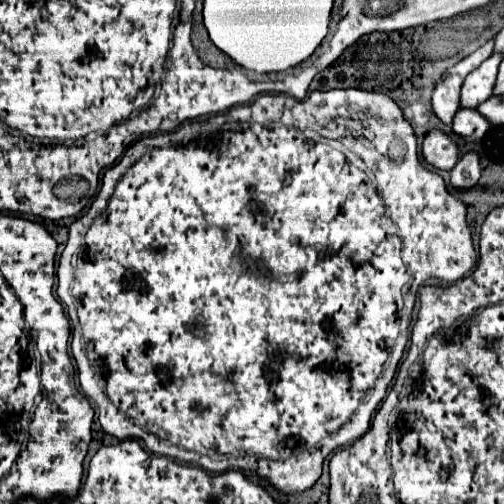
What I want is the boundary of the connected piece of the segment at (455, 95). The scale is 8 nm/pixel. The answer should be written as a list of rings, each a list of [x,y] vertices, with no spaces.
[[[486,42],[482,48],[478,48],[476,52],[472,52],[468,58],[460,60],[458,64],[454,64],[452,68],[448,68],[442,76],[442,80],[436,84],[434,94],[432,94],[432,112],[444,122],[444,124],[452,124],[452,118],[458,110],[458,100],[460,100],[460,86],[464,82],[464,78],[476,70],[486,58],[492,56],[494,50],[494,42]]]

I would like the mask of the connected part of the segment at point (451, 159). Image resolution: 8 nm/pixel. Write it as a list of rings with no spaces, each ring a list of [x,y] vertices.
[[[432,130],[422,142],[422,158],[438,170],[452,170],[458,162],[458,148],[450,136],[440,130]]]

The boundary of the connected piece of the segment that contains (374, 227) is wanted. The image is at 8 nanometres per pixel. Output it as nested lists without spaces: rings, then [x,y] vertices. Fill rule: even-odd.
[[[358,88],[312,92],[306,100],[264,94],[254,104],[234,106],[224,114],[186,122],[182,126],[182,138],[178,140],[172,134],[160,134],[134,142],[122,154],[120,162],[106,170],[102,188],[86,214],[70,226],[68,242],[58,264],[56,294],[68,306],[68,316],[76,316],[76,320],[72,318],[72,356],[78,364],[80,388],[98,406],[104,432],[118,440],[138,438],[150,452],[160,456],[172,458],[172,450],[186,450],[186,464],[200,466],[208,472],[230,468],[252,470],[288,494],[312,488],[322,474],[326,456],[368,432],[370,418],[386,396],[409,341],[408,328],[420,286],[428,280],[444,282],[442,286],[456,282],[474,268],[476,260],[478,256],[466,226],[466,206],[448,194],[440,174],[420,164],[414,130],[394,100],[386,94]],[[106,180],[118,180],[108,204]]]

